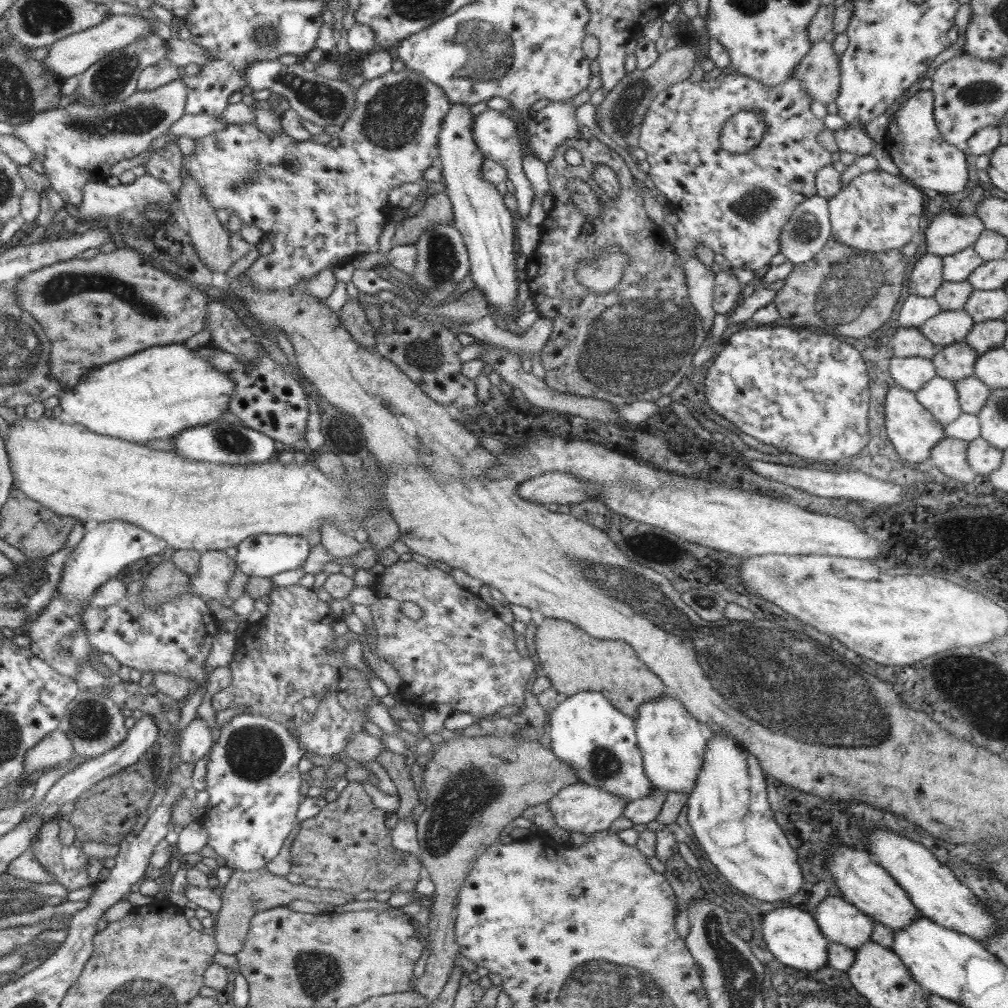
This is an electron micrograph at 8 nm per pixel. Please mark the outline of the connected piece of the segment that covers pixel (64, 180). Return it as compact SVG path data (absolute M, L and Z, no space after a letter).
M180 78L156 88L156 90L137 90L126 100L109 102L108 104L83 105L69 104L68 107L56 107L35 114L28 122L12 124L14 136L28 145L35 159L42 162L46 170L46 178L51 182L51 188L61 197L62 201L72 206L80 206L83 194L83 183L102 180L109 176L112 165L120 160L130 160L147 150L148 145L163 135L168 134L170 126L181 116L184 116L187 101L187 88Z

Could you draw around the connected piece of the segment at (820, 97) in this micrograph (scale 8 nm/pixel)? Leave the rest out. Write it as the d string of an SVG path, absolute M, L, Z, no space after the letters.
M819 40L798 62L793 76L803 82L806 92L818 102L835 102L840 90L840 55L836 56L832 43Z

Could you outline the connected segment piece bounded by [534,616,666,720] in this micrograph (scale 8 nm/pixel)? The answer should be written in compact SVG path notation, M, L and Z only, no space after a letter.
M545 616L536 629L534 642L541 664L539 673L551 680L561 697L582 691L601 692L614 708L636 720L639 708L645 702L666 693L660 678L645 666L631 645L623 640L600 640L567 620Z

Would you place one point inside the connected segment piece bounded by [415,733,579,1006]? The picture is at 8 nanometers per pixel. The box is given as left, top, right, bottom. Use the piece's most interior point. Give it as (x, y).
(476, 786)

